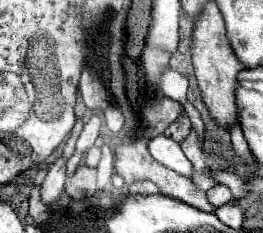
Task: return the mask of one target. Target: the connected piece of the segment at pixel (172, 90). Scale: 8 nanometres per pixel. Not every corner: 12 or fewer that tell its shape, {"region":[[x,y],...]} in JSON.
{"region":[[167,69],[161,77],[165,95],[187,101],[187,79]]}

